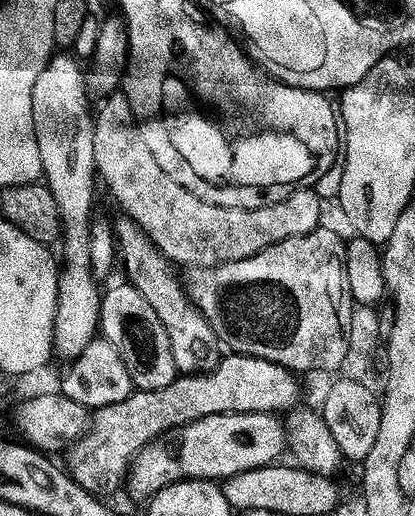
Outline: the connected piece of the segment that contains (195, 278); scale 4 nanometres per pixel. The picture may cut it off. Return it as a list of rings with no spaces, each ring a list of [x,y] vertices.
[[[320,225],[315,230],[305,233],[301,237],[289,237],[285,241],[277,241],[275,244],[261,249],[261,253],[257,253],[253,257],[245,257],[241,261],[229,261],[216,267],[192,267],[186,272],[187,279],[185,275],[185,290],[187,296],[191,298],[191,304],[203,314],[205,321],[209,321],[213,333],[217,333],[220,344],[224,348],[230,349],[234,354],[252,355],[258,359],[264,359],[270,363],[286,367],[292,373],[300,373],[299,371],[333,371],[335,373],[340,370],[345,359],[350,317],[353,308],[351,294],[347,292],[347,270],[343,264],[344,254],[344,236],[339,236],[331,227]]]

